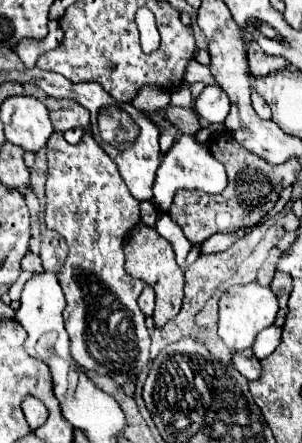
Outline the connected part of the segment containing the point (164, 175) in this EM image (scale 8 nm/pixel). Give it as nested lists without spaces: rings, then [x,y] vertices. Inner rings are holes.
[[[181,134],[181,138],[173,144],[173,148],[163,156],[163,162],[157,170],[155,186],[153,186],[153,202],[159,210],[167,212],[177,190],[203,190],[207,194],[219,194],[227,186],[225,166],[211,156],[207,148],[203,148],[191,134]]]

